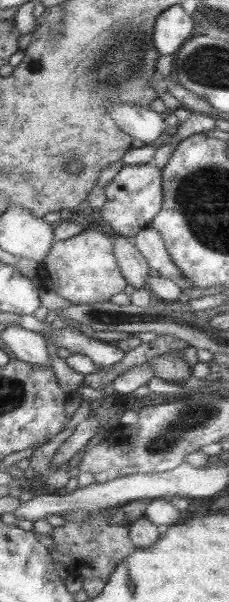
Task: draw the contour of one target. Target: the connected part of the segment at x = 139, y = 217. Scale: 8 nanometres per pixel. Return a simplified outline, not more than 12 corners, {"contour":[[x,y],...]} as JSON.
{"contour":[[153,162],[123,168],[103,187],[95,223],[132,237],[162,201]]}

